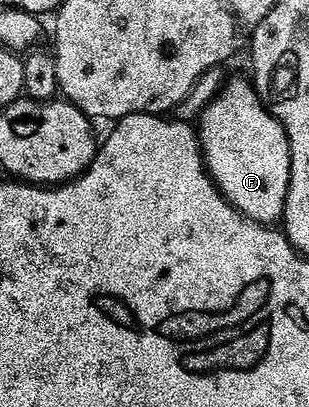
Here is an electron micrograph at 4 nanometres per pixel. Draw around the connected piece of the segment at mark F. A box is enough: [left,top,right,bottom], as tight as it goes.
[197,76,291,225]

